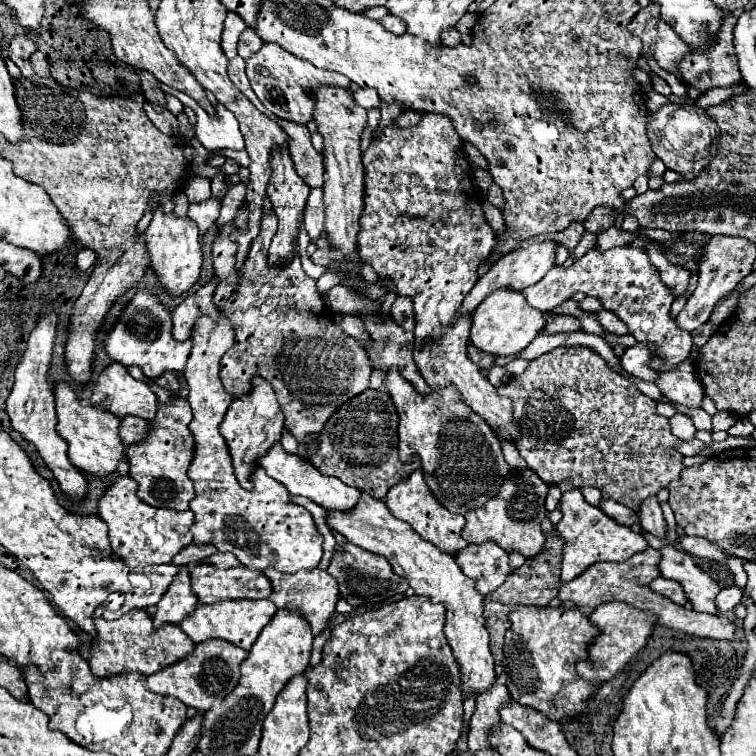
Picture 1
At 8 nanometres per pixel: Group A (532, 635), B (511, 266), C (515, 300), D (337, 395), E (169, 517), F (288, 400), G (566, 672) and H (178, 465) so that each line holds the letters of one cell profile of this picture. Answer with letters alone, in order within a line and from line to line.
A G
B
C
D F
E
H

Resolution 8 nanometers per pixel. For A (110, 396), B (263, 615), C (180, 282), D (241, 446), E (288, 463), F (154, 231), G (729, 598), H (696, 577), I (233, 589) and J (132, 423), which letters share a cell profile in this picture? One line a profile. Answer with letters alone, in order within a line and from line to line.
A
B
C F
D
E
G
H
I
J

